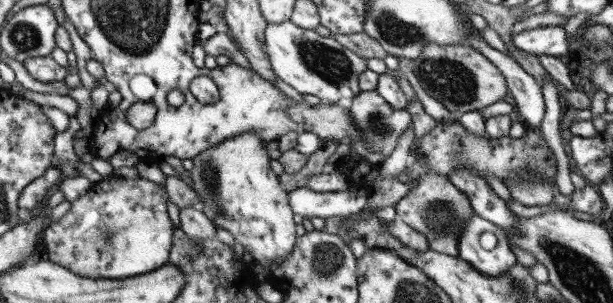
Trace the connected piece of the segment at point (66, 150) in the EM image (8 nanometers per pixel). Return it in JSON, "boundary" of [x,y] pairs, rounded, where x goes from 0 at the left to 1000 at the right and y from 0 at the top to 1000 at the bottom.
{"boundary":[[[114,383],[111,393],[109,429],[104,429],[100,442],[88,442],[83,551],[96,558],[103,584],[116,587],[131,581],[129,558],[124,548],[126,515],[119,498],[119,469],[116,465],[119,442],[131,429],[131,416],[122,383]]]}

